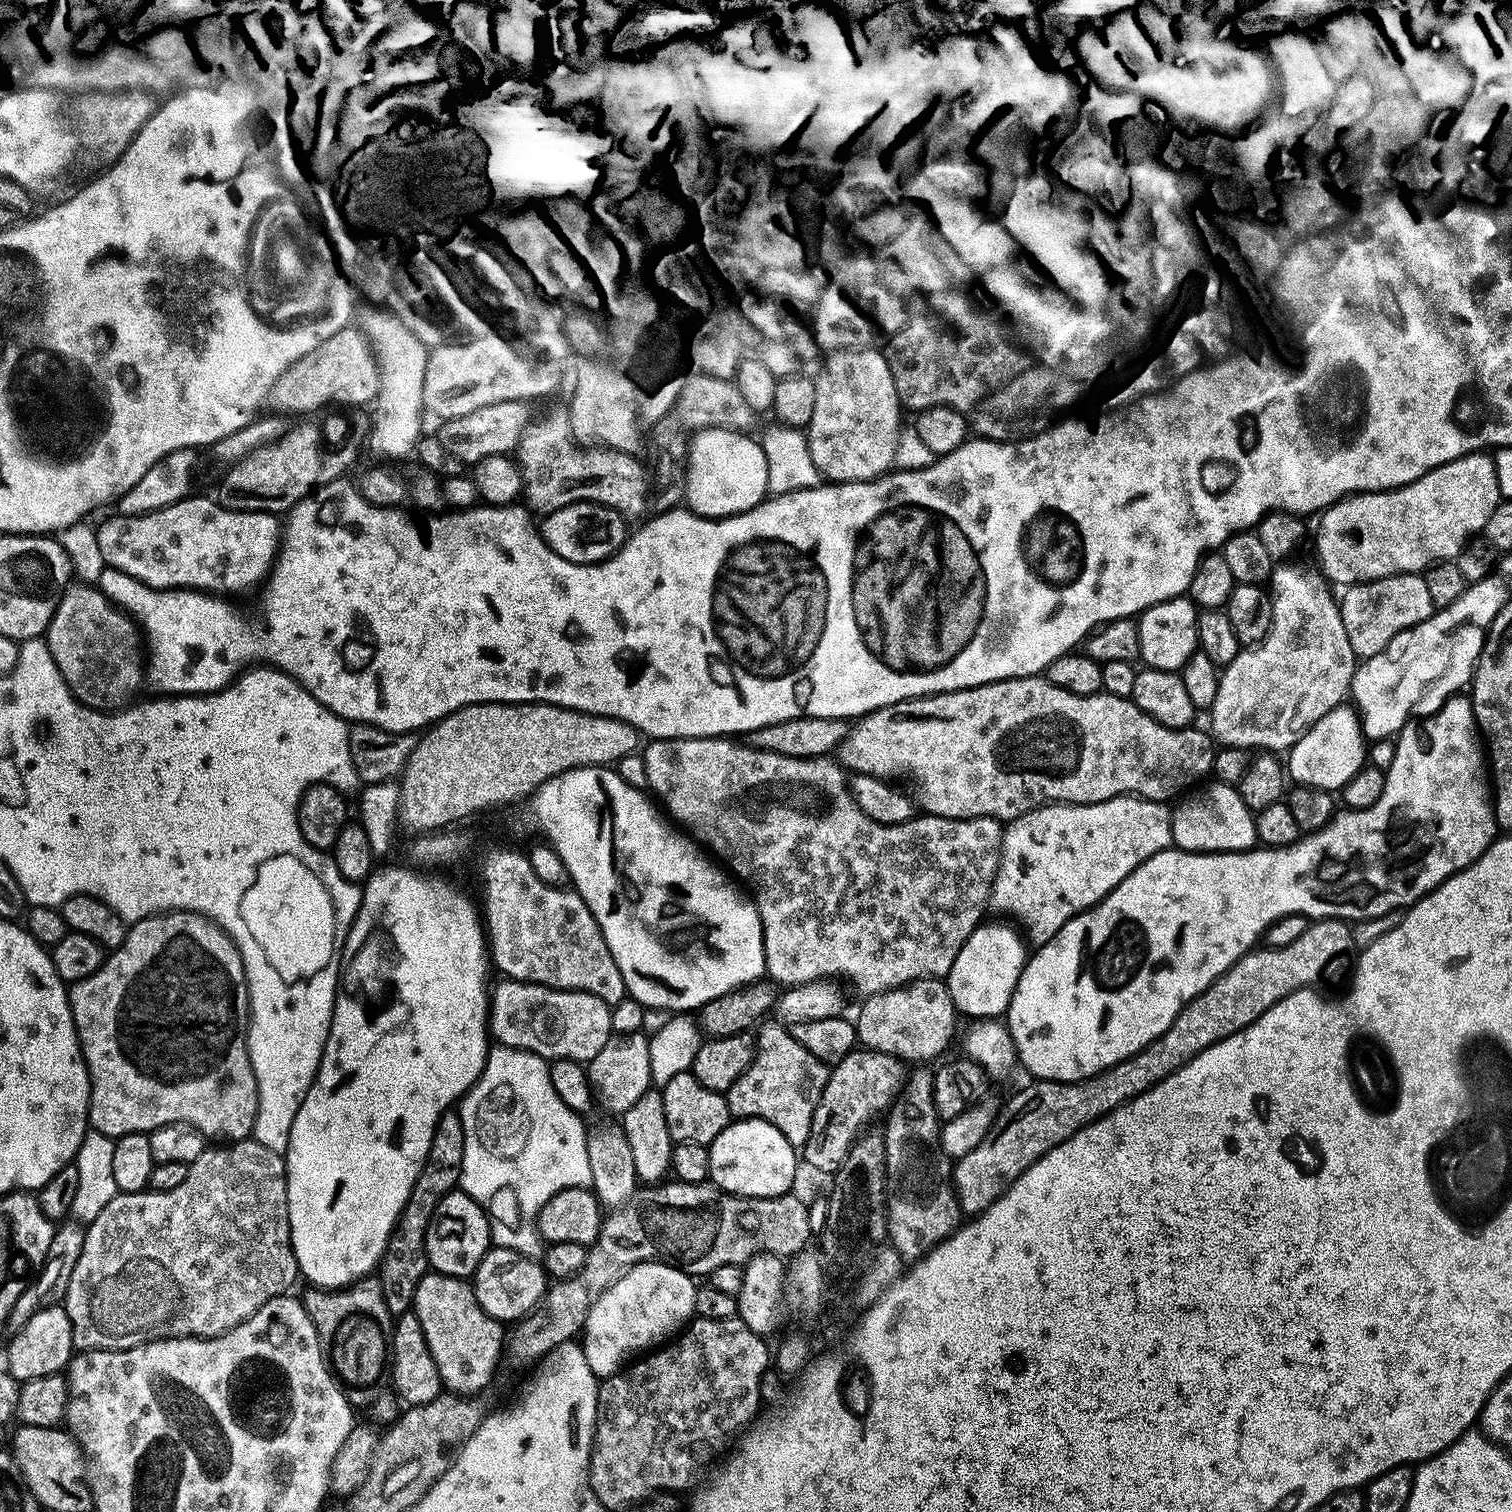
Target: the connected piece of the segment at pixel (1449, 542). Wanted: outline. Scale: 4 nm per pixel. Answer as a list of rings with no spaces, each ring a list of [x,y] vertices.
[[[1484,450],[1454,458],[1454,462],[1446,462],[1401,488],[1391,488],[1385,492],[1358,492],[1346,496],[1324,509],[1319,517],[1320,529],[1316,532],[1319,571],[1333,585],[1347,586],[1403,572],[1423,573],[1433,564],[1455,561],[1464,545],[1477,534],[1483,533],[1486,522],[1490,522],[1490,514],[1494,514],[1501,499],[1496,461]]]

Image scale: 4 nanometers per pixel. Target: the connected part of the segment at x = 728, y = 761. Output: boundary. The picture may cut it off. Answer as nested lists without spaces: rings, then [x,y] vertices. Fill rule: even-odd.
[[[681,736],[679,740],[652,738],[647,741],[648,745],[642,748],[642,755],[646,762],[648,788],[662,808],[664,803],[663,811],[668,811],[673,816],[671,819],[681,829],[691,833],[713,857],[721,856],[732,867],[731,875],[737,881],[745,880],[748,883],[748,888],[752,891],[751,899],[762,922],[767,979],[780,986],[795,986],[812,984],[815,980],[831,981],[836,978],[832,976],[845,976],[861,992],[861,997],[867,998],[891,988],[900,988],[915,980],[939,980],[947,977],[950,966],[954,966],[954,958],[958,958],[958,950],[962,950],[966,938],[970,938],[970,934],[985,919],[984,908],[986,912],[992,883],[1000,865],[1000,843],[1004,837],[1001,821],[989,816],[955,820],[920,814],[901,824],[874,822],[874,818],[867,816],[854,802],[845,769],[835,759],[786,758],[782,754],[758,752],[746,742],[740,741],[739,744],[736,740],[739,739],[718,736]],[[818,806],[834,810],[830,814],[818,814]]]

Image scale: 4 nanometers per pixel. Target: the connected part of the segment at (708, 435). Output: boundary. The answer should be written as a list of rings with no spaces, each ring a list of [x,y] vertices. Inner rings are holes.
[[[701,428],[691,437],[688,450],[686,504],[697,516],[737,516],[740,512],[756,508],[769,495],[764,446],[759,439],[751,440],[750,437],[751,435],[736,432],[732,428]]]

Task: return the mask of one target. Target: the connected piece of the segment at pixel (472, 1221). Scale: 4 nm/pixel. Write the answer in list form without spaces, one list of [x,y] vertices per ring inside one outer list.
[[[454,1190],[438,1202],[438,1210],[434,1210],[434,1218],[428,1227],[424,1249],[428,1255],[429,1265],[435,1271],[447,1276],[471,1278],[478,1270],[478,1262],[493,1247],[492,1231],[488,1215],[474,1202],[474,1198],[467,1191]]]

